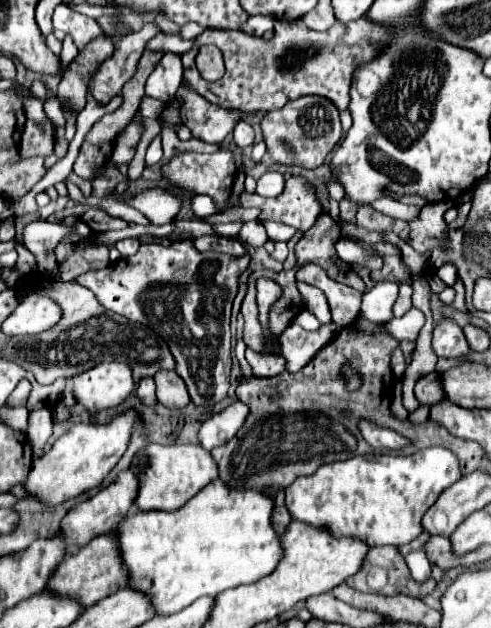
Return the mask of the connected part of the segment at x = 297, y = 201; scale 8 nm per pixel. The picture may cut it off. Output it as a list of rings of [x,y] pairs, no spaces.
[[[292,177],[286,183],[286,189],[274,199],[264,199],[256,193],[242,191],[240,205],[258,207],[258,221],[286,223],[298,231],[308,231],[314,225],[316,215],[322,213],[322,205],[314,185],[310,185],[302,177]]]

